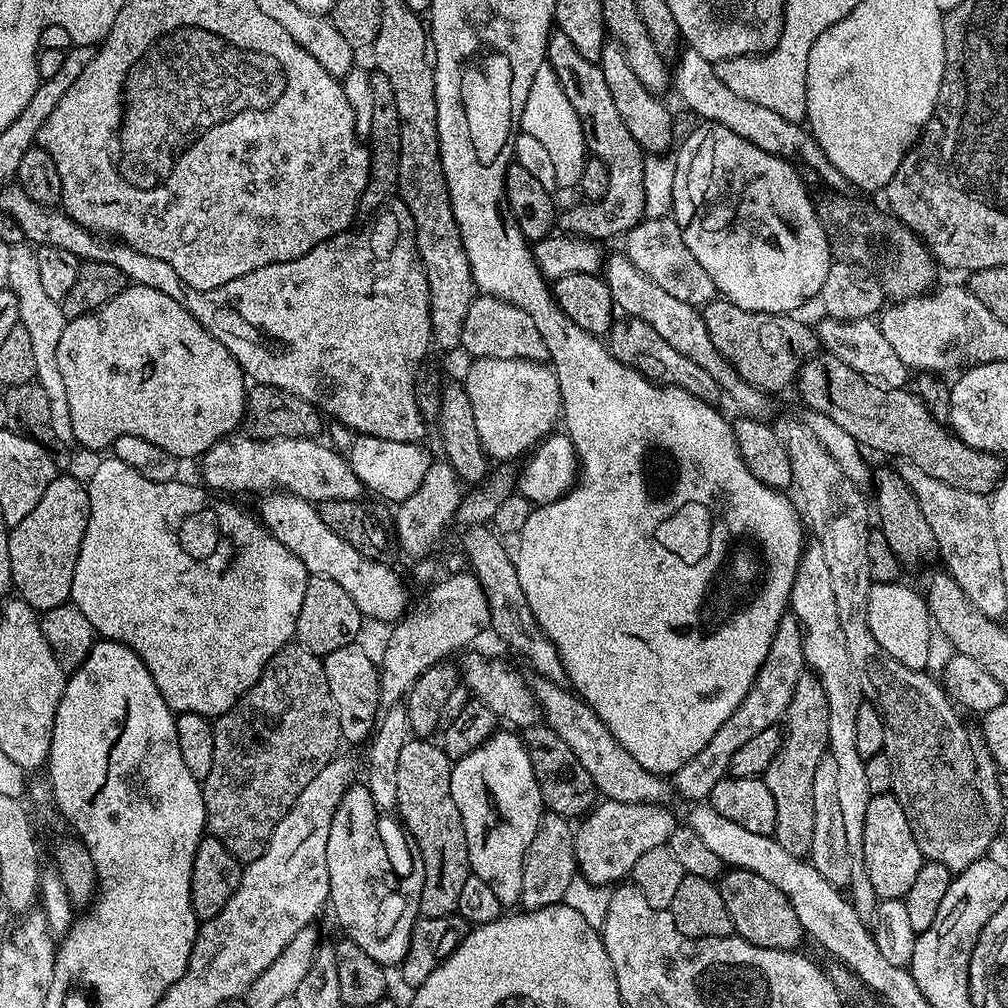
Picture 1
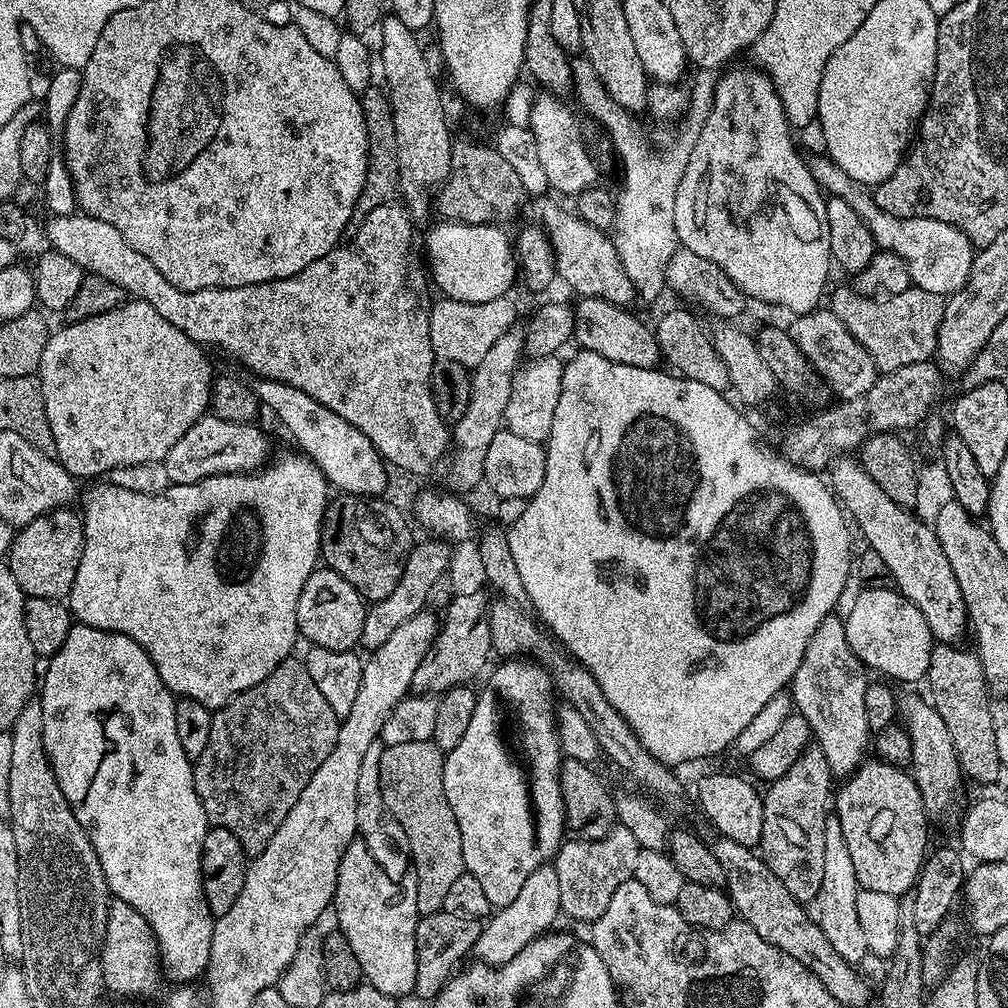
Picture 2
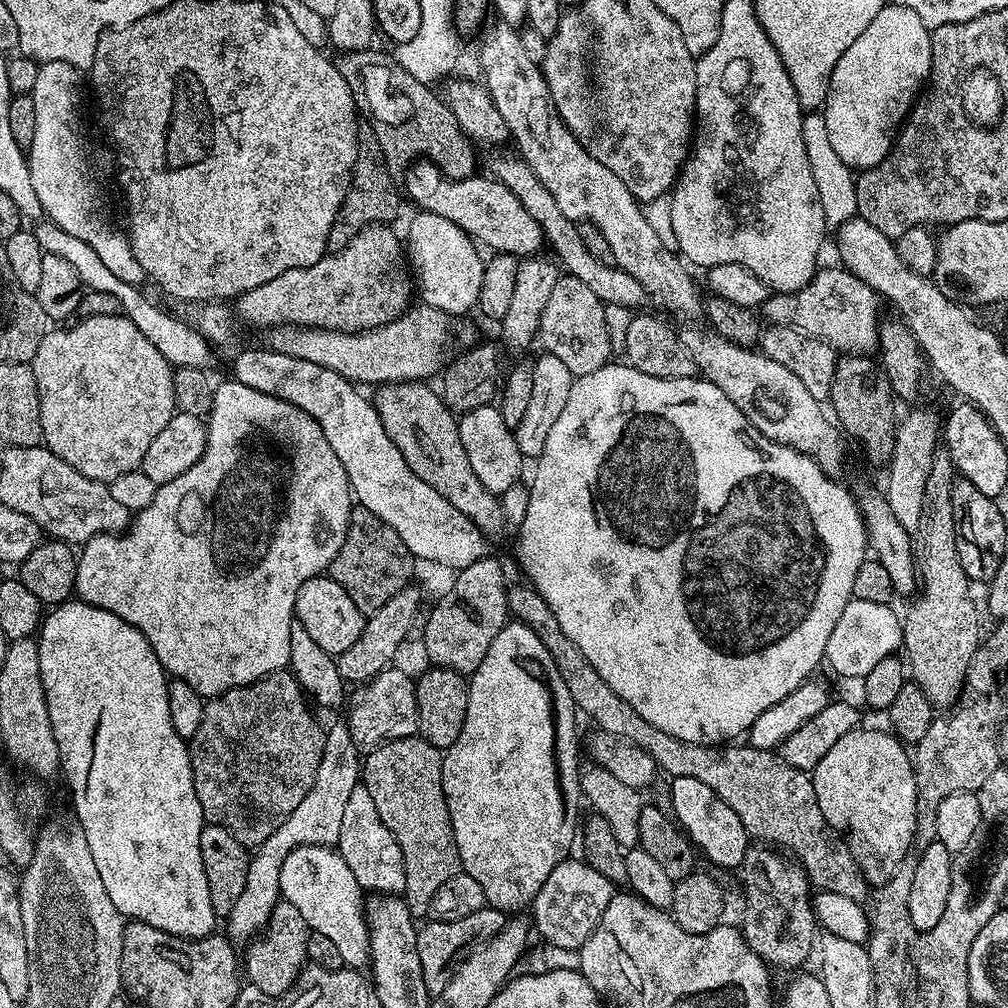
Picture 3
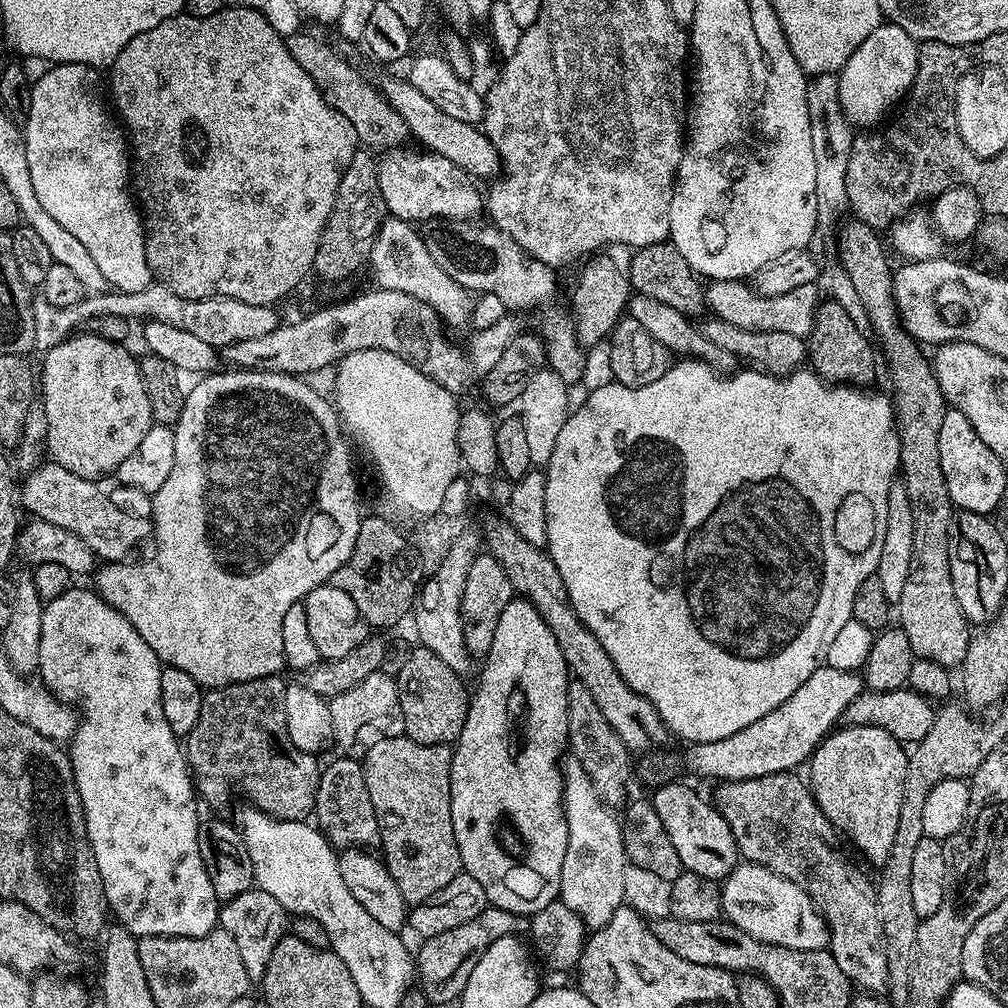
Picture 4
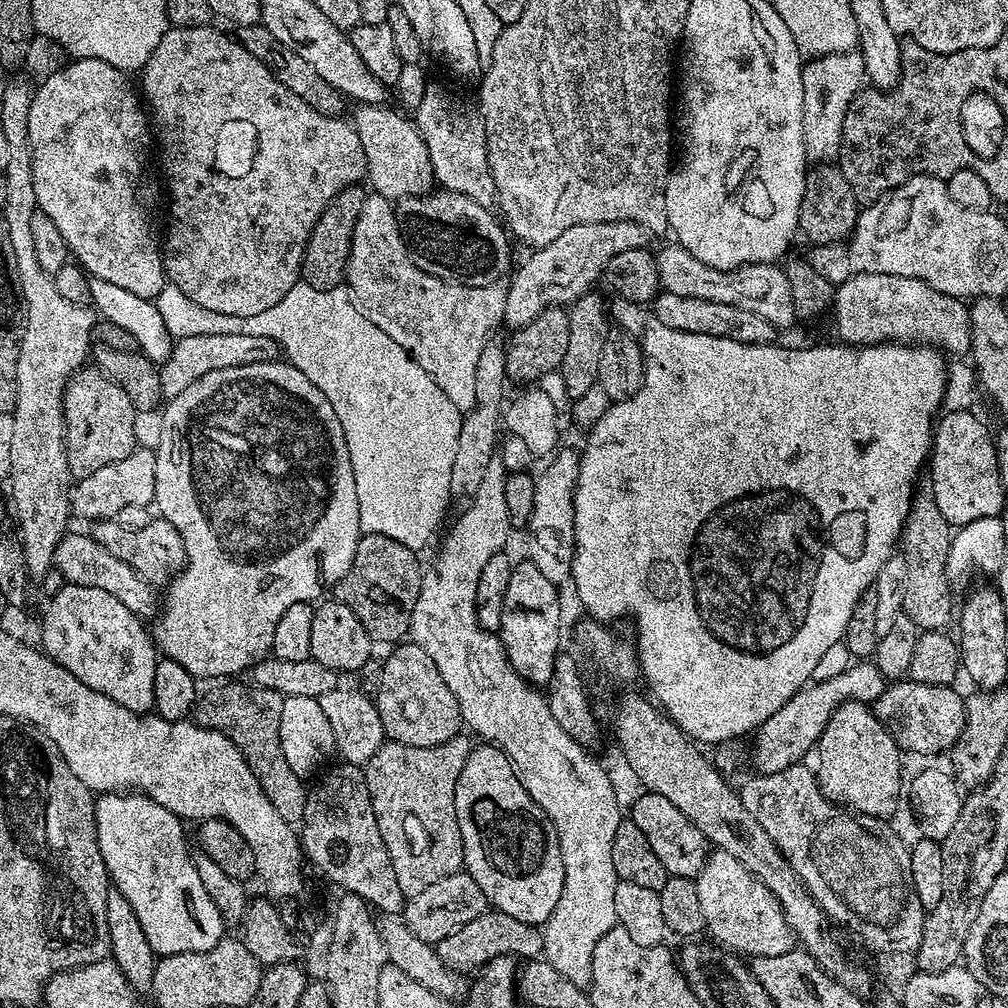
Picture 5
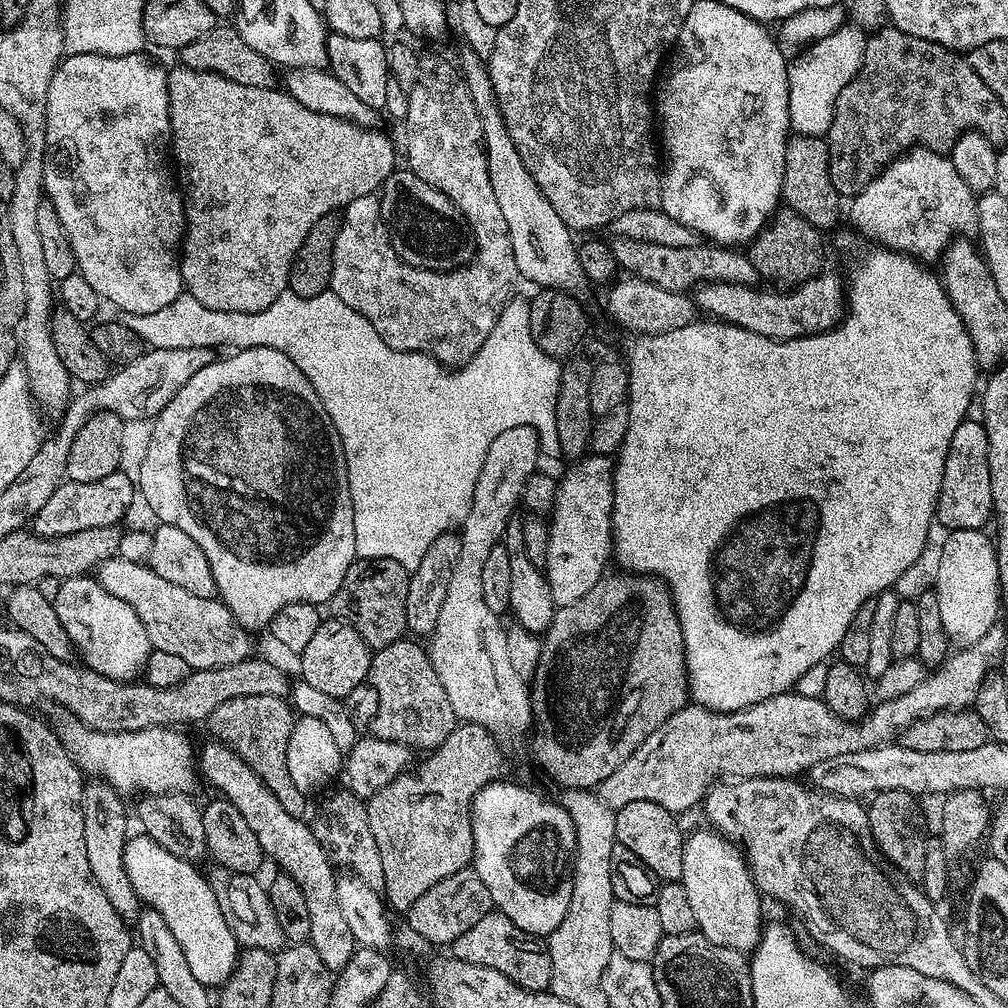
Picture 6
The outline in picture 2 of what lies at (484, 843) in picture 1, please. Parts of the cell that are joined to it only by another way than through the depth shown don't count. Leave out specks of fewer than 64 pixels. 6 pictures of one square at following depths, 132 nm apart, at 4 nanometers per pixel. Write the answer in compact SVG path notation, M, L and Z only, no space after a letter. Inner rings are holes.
M508 658L496 669L491 669L492 677L488 684L479 689L479 696L492 696L492 704L496 704L496 736L500 736L500 744L504 744L504 752L508 752L508 760L516 764L516 772L520 772L520 780L524 780L524 796L528 796L528 820L532 820L532 848L536 848L536 868L549 863L556 851L566 839L564 826L564 803L562 802L562 786L560 785L560 733L554 723L554 716L548 713L544 705L544 696L540 692L552 692L554 685L547 668L528 658Z

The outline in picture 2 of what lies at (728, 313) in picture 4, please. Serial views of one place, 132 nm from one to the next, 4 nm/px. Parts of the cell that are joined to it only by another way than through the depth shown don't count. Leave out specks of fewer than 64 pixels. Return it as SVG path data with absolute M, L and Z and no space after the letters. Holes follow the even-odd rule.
M844 286L833 294L830 309L841 320L842 326L869 352L877 369L886 373L914 362L933 359L945 303L945 297L915 286L902 294L883 298L859 296L851 286Z

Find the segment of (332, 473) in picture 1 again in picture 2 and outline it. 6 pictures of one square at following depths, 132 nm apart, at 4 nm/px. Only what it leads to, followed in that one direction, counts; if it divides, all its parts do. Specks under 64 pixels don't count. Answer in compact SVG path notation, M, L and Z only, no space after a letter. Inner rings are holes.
M211 414L194 422L194 426L190 426L190 430L186 430L186 434L182 434L174 446L170 446L170 454L163 458L169 485L193 484L207 476L221 476L227 472L251 474L257 471L269 457L268 440L256 426L252 422L226 422Z

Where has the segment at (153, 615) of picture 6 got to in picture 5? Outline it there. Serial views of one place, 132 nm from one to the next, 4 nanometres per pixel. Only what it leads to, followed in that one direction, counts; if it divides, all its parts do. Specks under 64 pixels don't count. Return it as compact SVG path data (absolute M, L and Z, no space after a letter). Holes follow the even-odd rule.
M75 530L65 532L54 550L52 563L55 571L63 574L67 583L106 590L106 594L118 598L118 602L122 602L122 606L126 606L126 610L130 610L138 617L148 618L148 615L151 617L157 607L157 589L141 578L130 566L126 566L126 562L122 562L122 558L114 558L114 554L110 554L110 550L98 546L98 542L94 542L91 535L84 533L83 536L82 533L75 532Z

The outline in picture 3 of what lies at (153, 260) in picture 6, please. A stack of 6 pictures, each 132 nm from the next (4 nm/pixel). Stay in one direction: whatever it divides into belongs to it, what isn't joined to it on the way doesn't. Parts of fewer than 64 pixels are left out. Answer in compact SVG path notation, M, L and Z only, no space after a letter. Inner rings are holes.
M43 61L37 70L37 77L30 93L34 102L34 142L27 149L30 178L34 191L38 193L38 202L42 202L42 210L47 219L53 220L56 228L66 230L66 234L74 234L74 238L82 238L86 246L94 246L98 258L103 265L112 271L122 282L130 282L137 286L145 283L146 277L142 266L138 266L138 258L134 258L132 243L127 235L120 232L108 221L104 213L104 200L100 197L100 184L96 181L96 172L92 169L92 160L84 149L84 140L80 137L80 76L74 66L66 62Z

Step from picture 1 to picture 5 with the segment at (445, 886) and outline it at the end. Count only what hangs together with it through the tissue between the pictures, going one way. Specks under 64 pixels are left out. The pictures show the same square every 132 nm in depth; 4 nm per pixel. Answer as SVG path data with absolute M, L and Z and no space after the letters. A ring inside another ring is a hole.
M461 734L438 746L386 742L363 765L378 830L389 851L398 887L407 898L420 896L434 882L464 868L462 830L458 830L454 794L458 774L474 744Z

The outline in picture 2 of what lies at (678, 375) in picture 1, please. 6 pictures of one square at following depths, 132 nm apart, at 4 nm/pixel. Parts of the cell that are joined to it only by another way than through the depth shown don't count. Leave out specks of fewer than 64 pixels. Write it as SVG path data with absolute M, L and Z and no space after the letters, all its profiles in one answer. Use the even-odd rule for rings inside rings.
M593 296L581 299L579 303L580 305L577 303L574 308L576 313L574 340L575 343L580 343L579 347L583 351L602 354L602 358L610 358L615 364L629 364L630 366L638 366L639 368L656 368L661 363L662 357L660 347L656 341L655 331L649 325L647 328L634 313L628 312L632 310L619 304L611 304L605 300L599 300Z

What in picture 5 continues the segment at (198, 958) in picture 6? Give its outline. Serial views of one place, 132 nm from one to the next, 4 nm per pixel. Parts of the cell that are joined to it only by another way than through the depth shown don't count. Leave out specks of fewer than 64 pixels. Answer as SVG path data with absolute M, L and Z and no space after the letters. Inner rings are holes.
M136 790L106 792L97 795L95 801L96 841L108 871L108 880L116 883L113 884L115 891L121 892L130 906L134 906L134 914L138 914L138 922L153 953L162 957L183 952L205 952L225 939L226 925L218 914L218 906L214 906L210 894L206 894L202 878L198 878L198 870L192 861L193 853L188 852L188 840L184 837L185 825L180 817Z

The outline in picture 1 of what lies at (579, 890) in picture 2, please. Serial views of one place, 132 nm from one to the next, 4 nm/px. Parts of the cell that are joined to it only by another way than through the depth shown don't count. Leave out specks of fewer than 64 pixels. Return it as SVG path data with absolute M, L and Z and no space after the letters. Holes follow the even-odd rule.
M601 799L592 811L579 821L574 832L576 838L576 867L579 875L592 884L603 886L612 886L625 878L631 877L634 862L638 862L638 858L642 858L642 854L646 854L646 850L665 847L670 834L678 826L678 820L675 820L662 807L664 806L659 803L635 804L634 802Z

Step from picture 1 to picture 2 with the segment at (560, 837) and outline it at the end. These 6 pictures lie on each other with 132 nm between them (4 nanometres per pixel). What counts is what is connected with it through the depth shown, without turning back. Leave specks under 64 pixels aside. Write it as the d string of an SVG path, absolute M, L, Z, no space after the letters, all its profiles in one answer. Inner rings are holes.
M551 863L536 868L522 886L522 890L506 906L495 909L492 915L483 921L480 937L471 955L477 961L493 966L508 964L517 959L525 950L531 949L538 937L553 927L556 919L561 919L560 891L558 874Z

